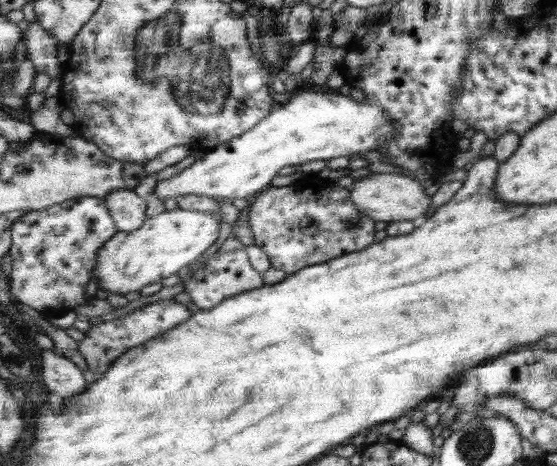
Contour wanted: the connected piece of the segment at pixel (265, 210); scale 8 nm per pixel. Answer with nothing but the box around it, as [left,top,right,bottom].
[249,174,375,275]

